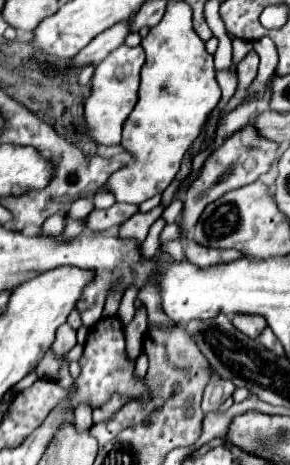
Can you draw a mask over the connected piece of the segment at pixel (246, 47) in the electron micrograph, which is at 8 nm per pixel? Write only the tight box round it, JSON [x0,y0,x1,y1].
[233,40,253,64]

